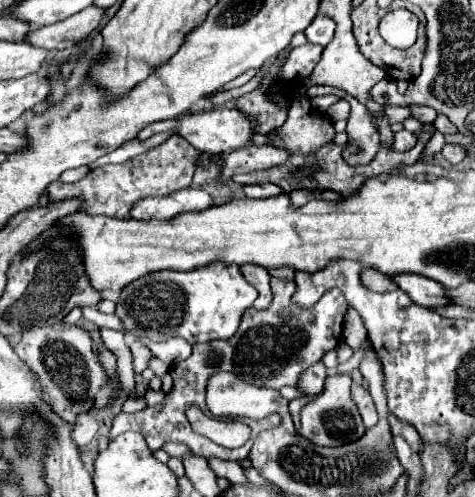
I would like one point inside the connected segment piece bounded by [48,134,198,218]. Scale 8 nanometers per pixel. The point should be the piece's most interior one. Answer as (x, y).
(112, 190)

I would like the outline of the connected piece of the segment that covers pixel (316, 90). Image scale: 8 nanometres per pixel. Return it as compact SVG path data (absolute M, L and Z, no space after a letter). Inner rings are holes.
M310 86L306 92L310 98L320 96L320 94L338 94L340 98L348 100L352 110L348 118L348 146L342 152L344 162L350 166L364 166L370 164L378 152L380 146L380 136L376 132L376 126L372 124L372 116L364 104L360 104L356 98L346 94L344 90L332 88L332 86Z

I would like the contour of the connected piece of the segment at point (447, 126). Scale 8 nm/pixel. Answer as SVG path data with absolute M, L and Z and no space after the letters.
M439 114L433 123L435 129L437 128L438 131L442 132L442 134L455 134L458 133L458 129L454 124L444 116L444 114Z

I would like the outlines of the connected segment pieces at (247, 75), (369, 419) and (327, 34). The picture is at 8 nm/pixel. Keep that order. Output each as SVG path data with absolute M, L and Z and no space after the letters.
M250 69L236 79L224 85L219 91L227 91L233 88L241 87L242 85L250 81L257 74L257 72L258 70Z
M352 370L352 396L356 400L356 406L360 410L360 416L364 420L364 426L370 428L378 422L378 414L376 414L376 408L374 408L374 402L372 402L372 396L368 390L362 388L362 374L358 370Z
M318 14L318 16L312 20L312 24L306 28L306 36L308 36L308 40L310 40L312 44L326 46L326 44L332 40L332 36L334 36L334 28L336 28L336 24L334 24L328 16Z

